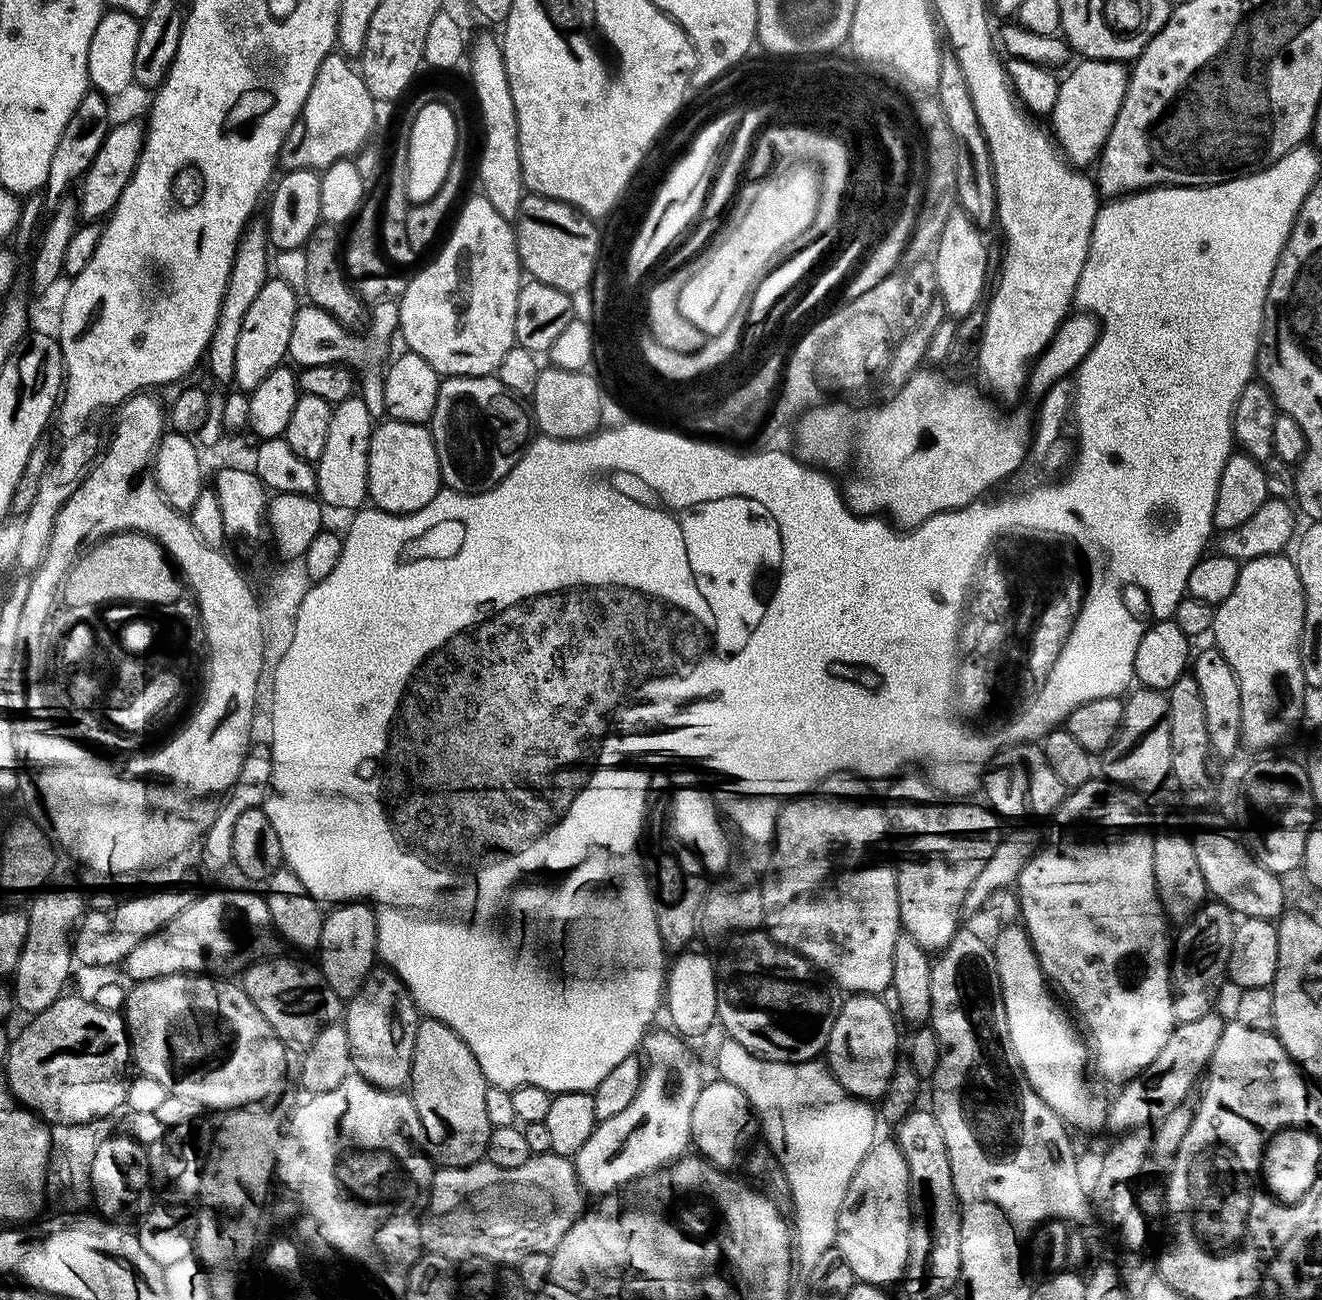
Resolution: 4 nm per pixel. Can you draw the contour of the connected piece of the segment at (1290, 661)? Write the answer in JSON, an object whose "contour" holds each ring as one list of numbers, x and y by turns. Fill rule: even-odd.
{"contour":[[1281,554,1243,561,1230,598,1214,608,1210,636,1230,662,1242,694,1243,747,1272,748,1282,743,1304,712,1306,685,1300,657,1304,591,1295,563,1286,557]]}

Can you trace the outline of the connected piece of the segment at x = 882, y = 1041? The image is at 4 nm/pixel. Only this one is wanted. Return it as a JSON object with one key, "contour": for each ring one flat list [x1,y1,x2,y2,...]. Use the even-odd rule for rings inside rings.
{"contour":[[852,994,840,1005,840,1013,836,1015,834,1026,830,1030,828,1047,826,1049,826,1063,836,1081,858,1100,869,1102,879,1101,887,1090,892,1071,898,1057,896,1050,896,1022,897,1017,883,1004,881,997,876,994]]}

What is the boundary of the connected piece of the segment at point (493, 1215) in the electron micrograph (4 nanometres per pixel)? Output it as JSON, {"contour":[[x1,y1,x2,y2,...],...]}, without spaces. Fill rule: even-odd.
{"contour":[[542,1152,533,1154,522,1166,514,1166,513,1168,503,1168,502,1166,494,1166,487,1158,479,1160,476,1164,467,1164,461,1168,437,1167,432,1174,432,1183,426,1193,426,1204,428,1200,428,1209,423,1209,422,1215,419,1217,420,1222,420,1243,424,1252,433,1252,442,1258,459,1262,466,1258,474,1258,475,1256,485,1256,490,1258,498,1266,516,1266,519,1265,522,1258,526,1258,526,1254,538,1254,539,1252,547,1252,549,1254,556,1251,556,1248,562,1242,562,1238,566,1234,566,1230,570,1230,570,1226,574,1226,574,1222,583,1216,586,1211,586,1193,578,1182,578,1174,576,1173,576,1165,567,1156,557,1156,555,1152]]}

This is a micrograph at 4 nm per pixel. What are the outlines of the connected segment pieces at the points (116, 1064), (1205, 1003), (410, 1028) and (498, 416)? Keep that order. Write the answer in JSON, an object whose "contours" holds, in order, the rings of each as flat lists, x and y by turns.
{"contours":[[[62,994,50,1006,46,1006,46,1010,35,1013,31,1017,32,1020,20,1033,11,1037,8,1045,8,1059,6,1067,6,1079,8,1082,8,1089,17,1101,28,1111,36,1113,41,1120,47,1122,52,1126,63,1126,67,1124,88,1123,94,1119,100,1119,103,1116,111,1116,118,1113,119,1108,125,1107,128,1099,128,1082,130,1076,130,1049,128,1047,128,1028,124,1024,123,1015,119,1011,106,1010,95,1004,92,998,83,1000,80,996,68,996,69,994]],[[1205,902,1179,925,1180,933,1175,933,1174,947,1170,952,1170,975,1172,977,1172,1005,1176,1015,1177,1024,1194,1022,1202,1018,1206,1013,1213,1011,1212,1003,1216,1000,1216,995,1220,992,1220,987,1226,984,1228,974,1228,963,1230,962,1230,946,1234,942,1234,930,1237,921,1234,913,1229,908,1219,902]],[[374,970,368,975,368,980,358,990,358,994,347,1001,346,1011,342,1016,342,1023,346,1034,350,1038,350,1054,355,1075,362,1077,376,1088,400,1090,412,1079,412,1059,414,1058,414,1038,416,1027,419,1026,422,1016,412,1001,412,995,406,986,393,972]],[[495,375,441,379,430,431,436,443,440,479,451,491,489,492,510,474,534,432,529,409,519,403,523,404]]]}

